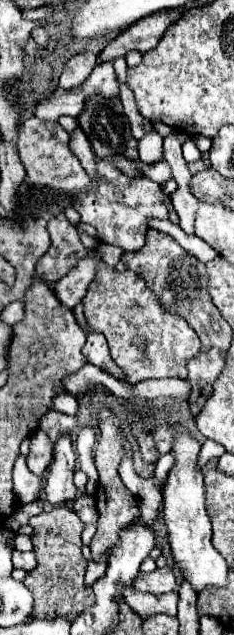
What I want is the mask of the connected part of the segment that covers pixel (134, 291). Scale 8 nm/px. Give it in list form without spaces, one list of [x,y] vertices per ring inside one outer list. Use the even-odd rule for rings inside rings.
[[[100,263],[98,275],[84,297],[84,315],[92,329],[104,333],[114,361],[124,369],[126,379],[132,385],[142,379],[158,377],[186,379],[186,361],[200,351],[200,339],[194,329],[190,329],[186,319],[160,305],[154,291],[146,285],[146,279],[132,271],[122,273],[108,269],[106,263]],[[136,335],[146,339],[146,355],[132,345]]]

